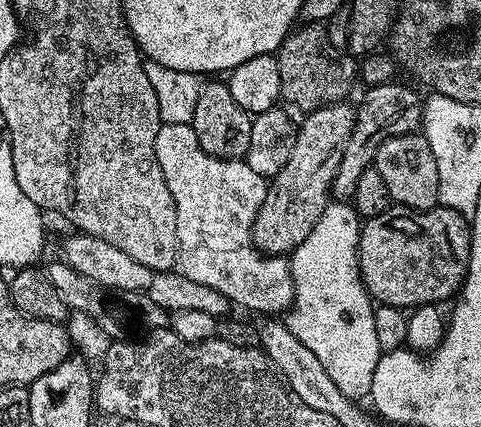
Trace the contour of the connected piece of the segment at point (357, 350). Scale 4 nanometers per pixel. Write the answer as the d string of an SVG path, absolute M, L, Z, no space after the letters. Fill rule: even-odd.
M333 200L318 215L314 231L292 250L290 264L296 294L286 324L322 363L338 390L361 399L372 392L374 367L378 367L382 350L374 332L374 315L371 311L360 313L362 286L356 268L356 247L362 218L359 213L353 214L348 213L348 203Z

